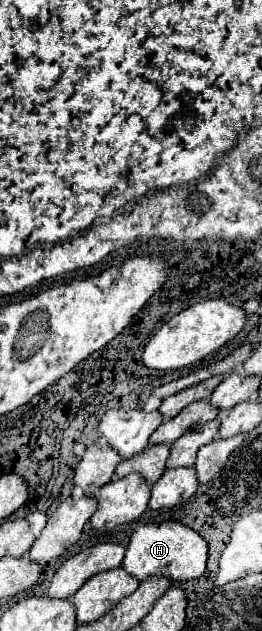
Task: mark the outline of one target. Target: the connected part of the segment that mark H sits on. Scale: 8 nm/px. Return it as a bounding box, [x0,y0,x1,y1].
[122,522,208,580]

